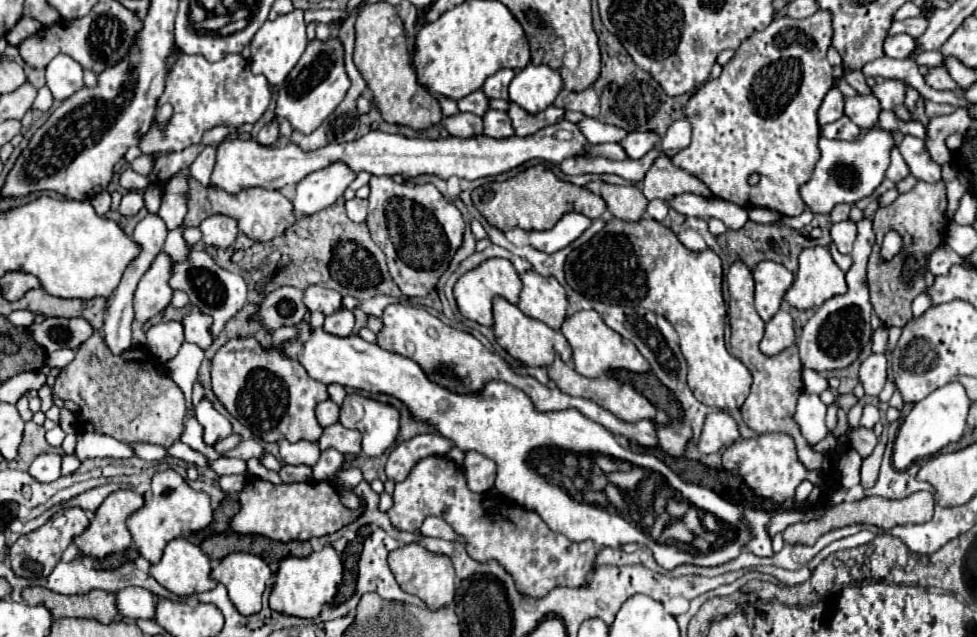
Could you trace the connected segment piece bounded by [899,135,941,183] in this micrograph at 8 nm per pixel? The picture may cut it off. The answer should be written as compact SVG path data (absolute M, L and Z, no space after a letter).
M905 135L903 141L899 143L899 151L901 151L905 163L909 165L911 173L913 173L919 181L927 181L927 177L929 177L929 179L933 179L933 183L935 183L935 181L941 179L941 177L939 177L941 169L939 169L939 165L937 165L935 161L929 159L929 155L927 155L927 151L925 151L923 139Z

